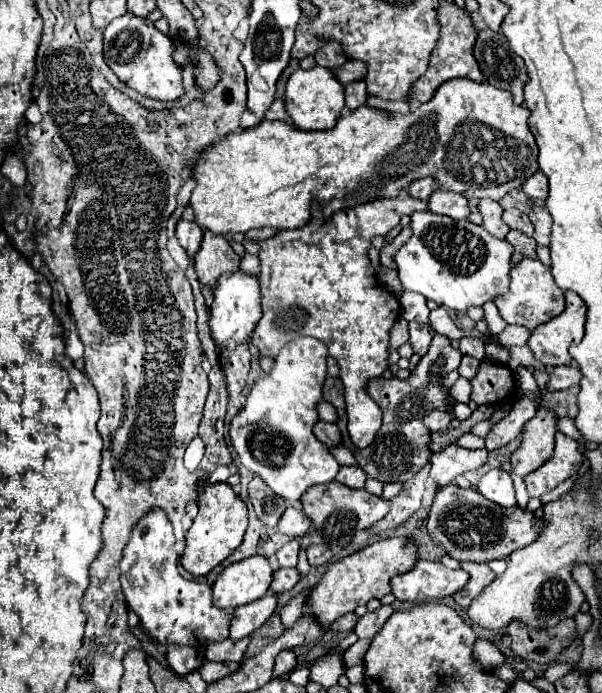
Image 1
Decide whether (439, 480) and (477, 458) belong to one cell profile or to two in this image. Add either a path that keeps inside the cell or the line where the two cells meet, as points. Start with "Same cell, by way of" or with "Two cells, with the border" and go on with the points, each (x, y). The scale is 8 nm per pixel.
Same cell, by way of (458, 467)

